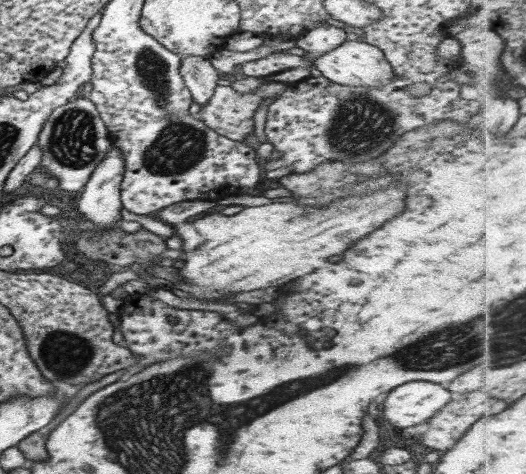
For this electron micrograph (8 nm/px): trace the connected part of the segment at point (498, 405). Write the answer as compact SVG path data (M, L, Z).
M478 390L473 392L458 392L452 395L450 401L429 419L427 431L423 435L418 436L419 442L432 450L449 450L453 443L457 442L461 435L469 429L469 426L473 425L475 420L479 420L483 416L491 418L491 416L503 412L503 410L507 410L507 401L497 398L495 395L491 396L491 393L484 395Z

